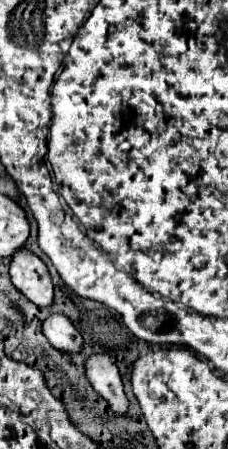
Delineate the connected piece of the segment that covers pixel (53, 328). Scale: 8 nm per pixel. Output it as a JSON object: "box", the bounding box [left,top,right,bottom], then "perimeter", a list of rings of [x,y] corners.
{"box":[43,314,83,354],"perimeter":[[[53,314],[43,322],[43,334],[53,348],[65,354],[79,354],[83,348],[83,338],[71,320],[63,314]]]}

